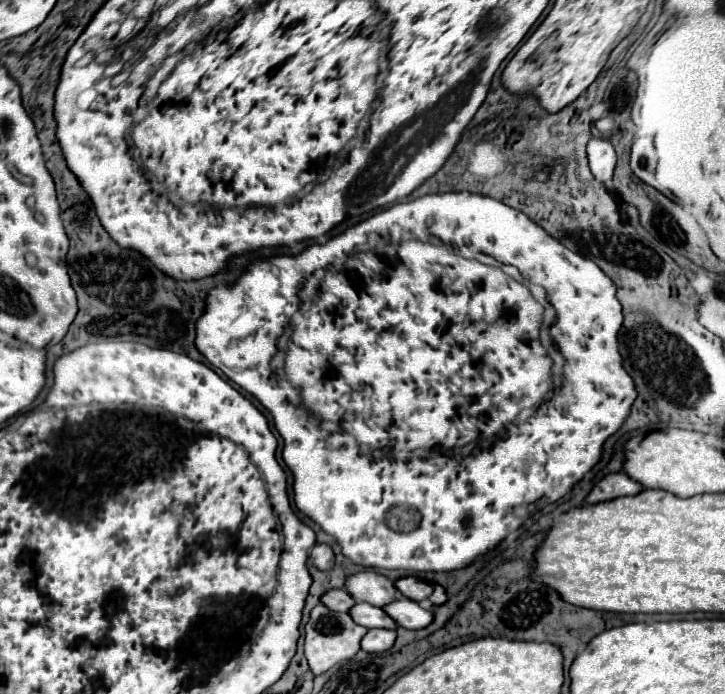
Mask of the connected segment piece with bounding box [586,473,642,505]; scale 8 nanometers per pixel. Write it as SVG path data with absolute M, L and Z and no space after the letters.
M608 473L592 487L592 491L586 495L586 501L588 505L594 505L624 495L636 495L640 491L642 487L636 481L632 481L626 473Z

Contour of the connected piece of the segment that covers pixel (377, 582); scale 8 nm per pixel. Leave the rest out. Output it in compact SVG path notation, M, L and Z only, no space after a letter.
M360 571L360 573L348 575L346 591L352 595L354 601L366 601L376 607L382 607L388 601L394 601L396 597L400 597L394 583L376 571Z

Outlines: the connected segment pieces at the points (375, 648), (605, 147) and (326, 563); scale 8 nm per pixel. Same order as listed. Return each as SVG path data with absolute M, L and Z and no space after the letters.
M370 629L362 637L362 649L368 653L384 653L392 649L396 641L396 631L394 629Z
M590 139L588 143L588 163L596 181L610 185L616 165L616 153L606 139Z
M324 543L322 545L314 545L310 557L312 557L312 563L322 571L334 567L334 551L332 551L330 545L324 545Z

